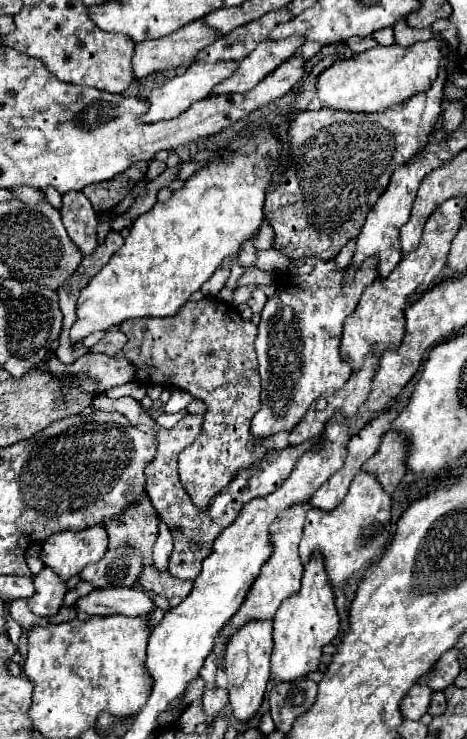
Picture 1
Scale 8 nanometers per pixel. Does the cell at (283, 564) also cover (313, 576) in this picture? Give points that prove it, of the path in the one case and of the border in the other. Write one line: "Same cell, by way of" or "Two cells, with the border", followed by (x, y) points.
Two cells, with the border (273, 621), (282, 602), (285, 602), (286, 598), (290, 598), (290, 596), (300, 591), (304, 565)

